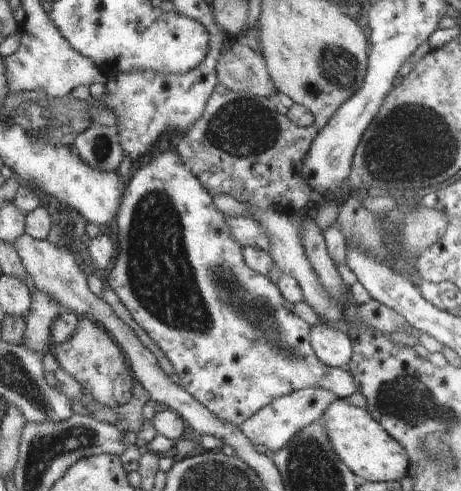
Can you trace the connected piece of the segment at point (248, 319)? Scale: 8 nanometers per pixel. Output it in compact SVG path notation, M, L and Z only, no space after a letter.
M171 146L158 154L149 153L132 169L125 196L121 200L121 206L117 213L117 238L119 245L116 246L117 254L115 266L113 266L107 280L109 288L119 297L121 304L129 310L133 320L149 335L151 340L163 351L179 376L180 386L193 396L197 402L203 404L213 415L225 422L231 422L233 426L241 427L241 424L253 416L257 410L273 402L275 398L288 396L291 392L297 392L303 388L321 388L333 392L335 396L345 399L357 392L357 380L353 380L351 372L345 372L341 368L331 368L322 364L312 351L310 344L311 327L305 320L283 308L283 296L279 293L276 285L267 277L253 272L245 260L243 260L242 247L231 238L231 230L227 226L225 216L215 208L211 195L207 188L199 182L199 177L193 176L185 162L181 162L179 152Z

